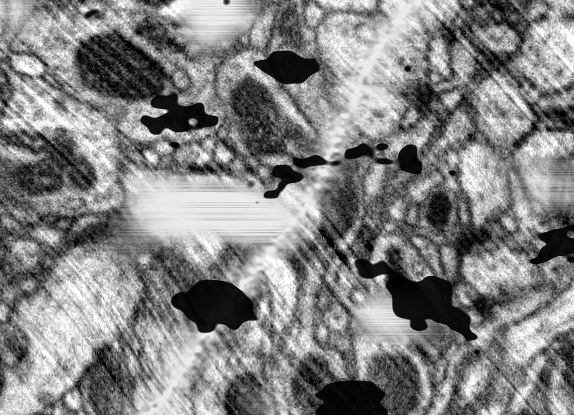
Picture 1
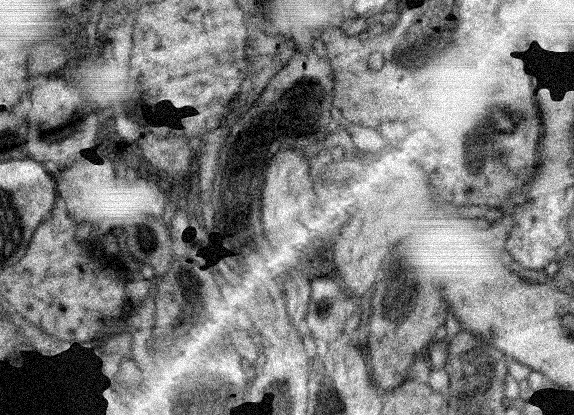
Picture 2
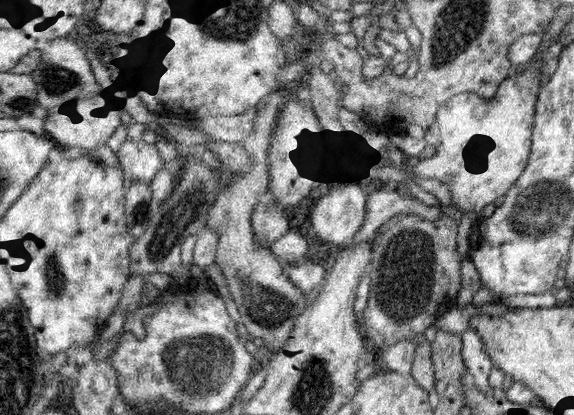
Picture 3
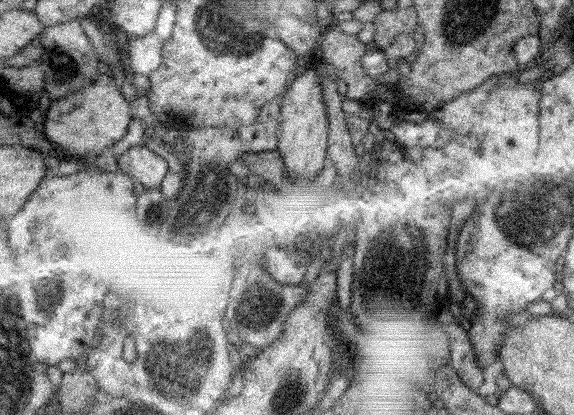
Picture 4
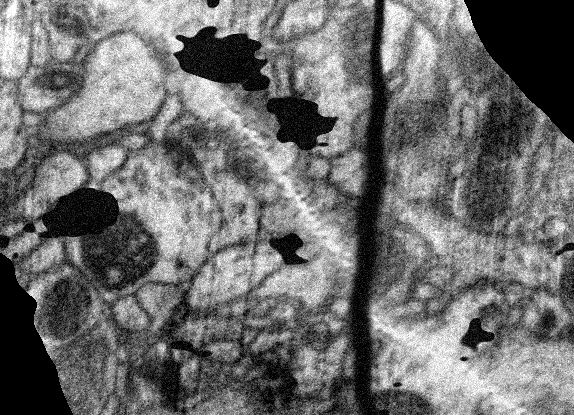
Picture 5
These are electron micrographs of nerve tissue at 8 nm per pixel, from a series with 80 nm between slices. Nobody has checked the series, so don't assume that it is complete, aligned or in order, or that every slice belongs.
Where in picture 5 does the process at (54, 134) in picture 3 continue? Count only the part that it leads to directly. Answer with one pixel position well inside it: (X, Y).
(121, 88)

